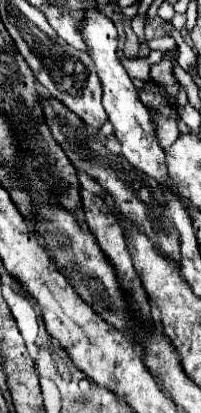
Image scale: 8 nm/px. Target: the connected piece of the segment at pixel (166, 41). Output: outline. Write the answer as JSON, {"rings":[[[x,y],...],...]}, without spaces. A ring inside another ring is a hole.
{"rings":[[[162,36],[162,38],[148,40],[148,46],[150,46],[150,50],[162,50],[162,52],[166,52],[166,50],[176,48],[176,42],[174,42],[172,36]]]}

